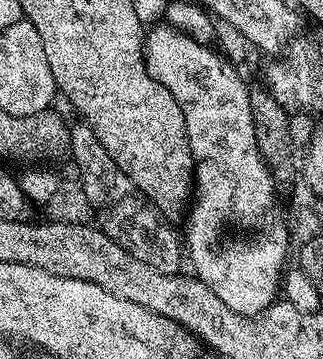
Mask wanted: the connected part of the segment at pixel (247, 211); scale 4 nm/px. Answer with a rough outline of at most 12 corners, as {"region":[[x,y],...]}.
{"region":[[159,23],[147,72],[195,160],[185,253],[225,307],[275,304],[288,228],[248,82]]}

